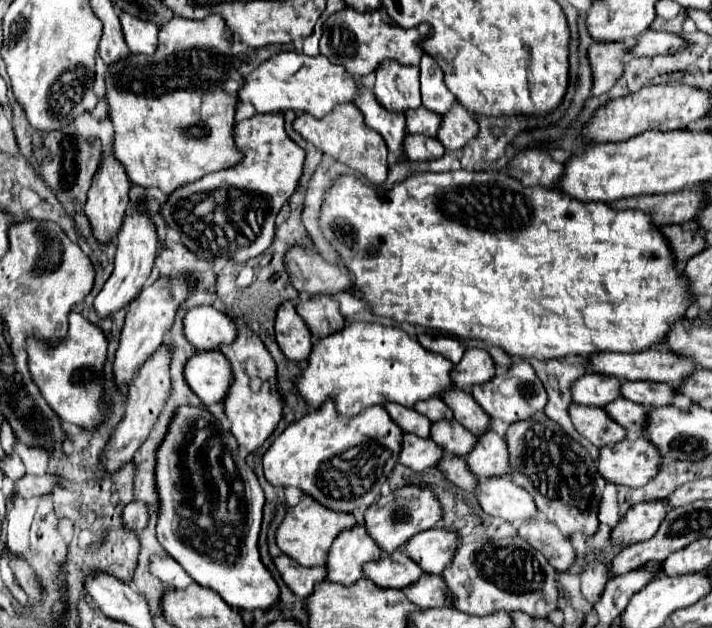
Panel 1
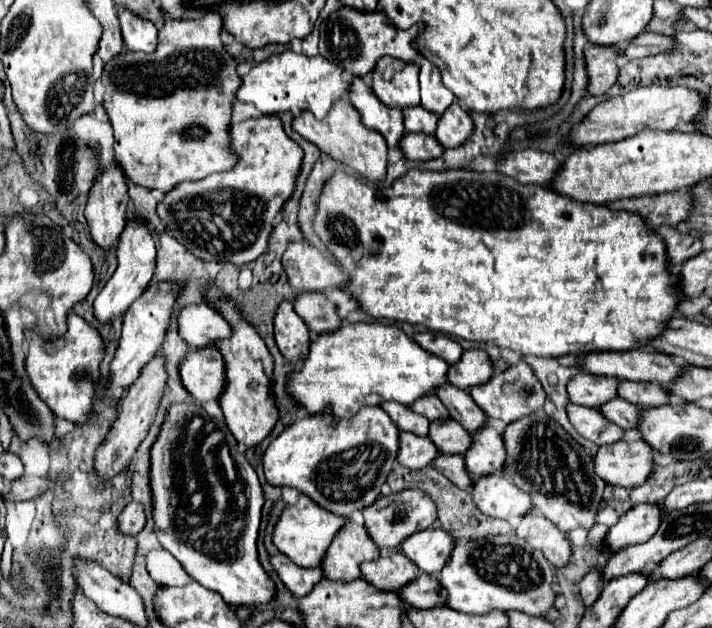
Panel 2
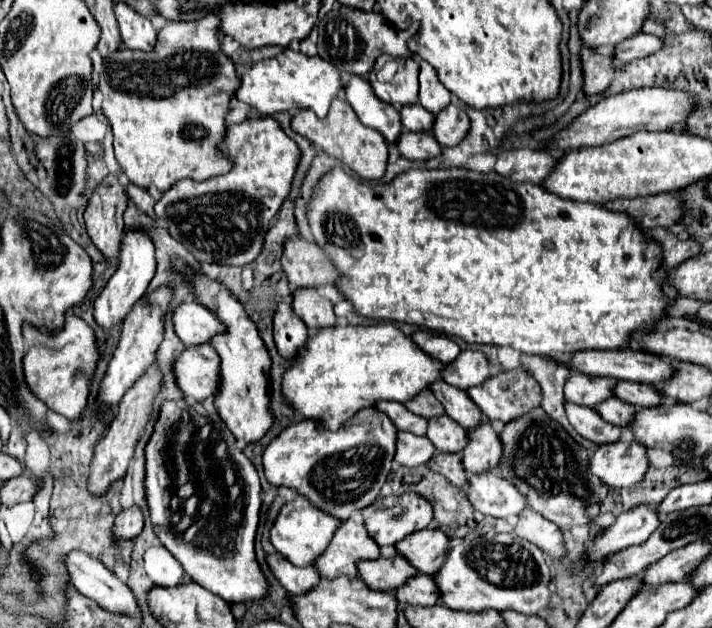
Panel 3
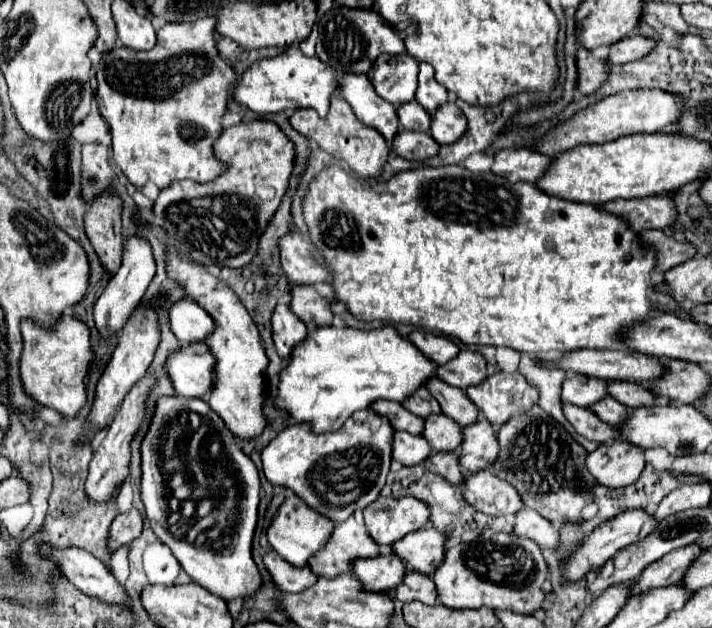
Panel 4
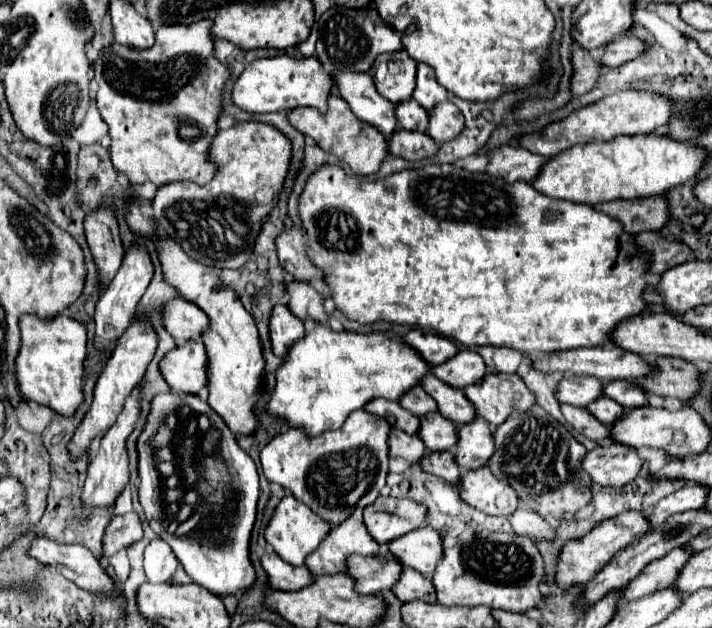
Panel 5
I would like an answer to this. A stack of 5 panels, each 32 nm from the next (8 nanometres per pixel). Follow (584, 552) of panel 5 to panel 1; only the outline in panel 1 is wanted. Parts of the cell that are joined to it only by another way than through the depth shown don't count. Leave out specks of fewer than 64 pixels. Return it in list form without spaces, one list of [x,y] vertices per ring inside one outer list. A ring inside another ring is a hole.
[[[668,500],[634,504],[612,530],[614,544],[630,544],[652,538],[652,534],[656,534],[658,526],[662,524],[668,508]]]

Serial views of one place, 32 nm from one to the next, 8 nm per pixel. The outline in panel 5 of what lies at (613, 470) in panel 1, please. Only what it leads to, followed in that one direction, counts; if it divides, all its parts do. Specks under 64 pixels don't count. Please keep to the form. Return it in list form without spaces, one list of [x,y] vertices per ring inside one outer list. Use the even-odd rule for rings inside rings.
[[[612,442],[608,446],[596,446],[582,460],[582,468],[592,476],[592,482],[610,488],[630,484],[638,476],[642,464],[644,460],[632,446],[618,442]]]

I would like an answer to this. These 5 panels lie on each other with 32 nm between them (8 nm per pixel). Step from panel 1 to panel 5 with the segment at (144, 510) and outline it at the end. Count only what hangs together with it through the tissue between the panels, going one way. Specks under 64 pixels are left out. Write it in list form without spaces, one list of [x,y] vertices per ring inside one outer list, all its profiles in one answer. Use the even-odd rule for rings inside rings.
[[[132,510],[122,516],[114,516],[106,528],[104,536],[104,554],[106,558],[116,554],[120,548],[128,548],[142,536],[142,522],[138,514]]]

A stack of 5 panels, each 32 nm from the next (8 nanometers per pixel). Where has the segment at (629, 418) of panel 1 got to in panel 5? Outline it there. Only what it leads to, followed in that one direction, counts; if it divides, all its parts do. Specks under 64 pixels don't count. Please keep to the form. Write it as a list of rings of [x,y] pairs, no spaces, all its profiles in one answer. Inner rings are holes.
[[[602,396],[602,398],[598,398],[598,402],[592,402],[590,406],[586,406],[586,410],[590,410],[600,422],[604,422],[606,426],[610,426],[610,424],[614,424],[618,418],[622,418],[622,414],[624,414],[624,408],[618,404],[618,402],[614,402],[612,398],[608,398],[608,396]]]

